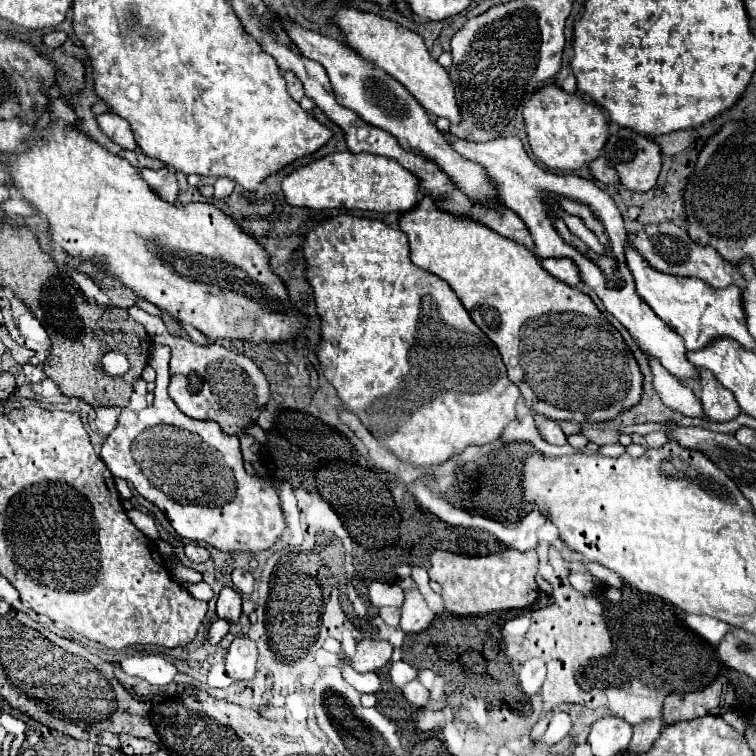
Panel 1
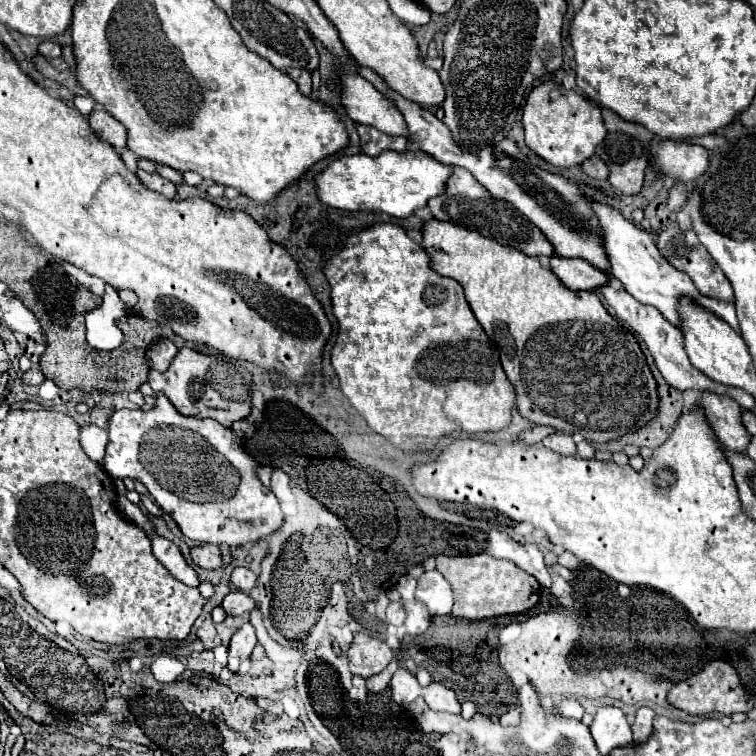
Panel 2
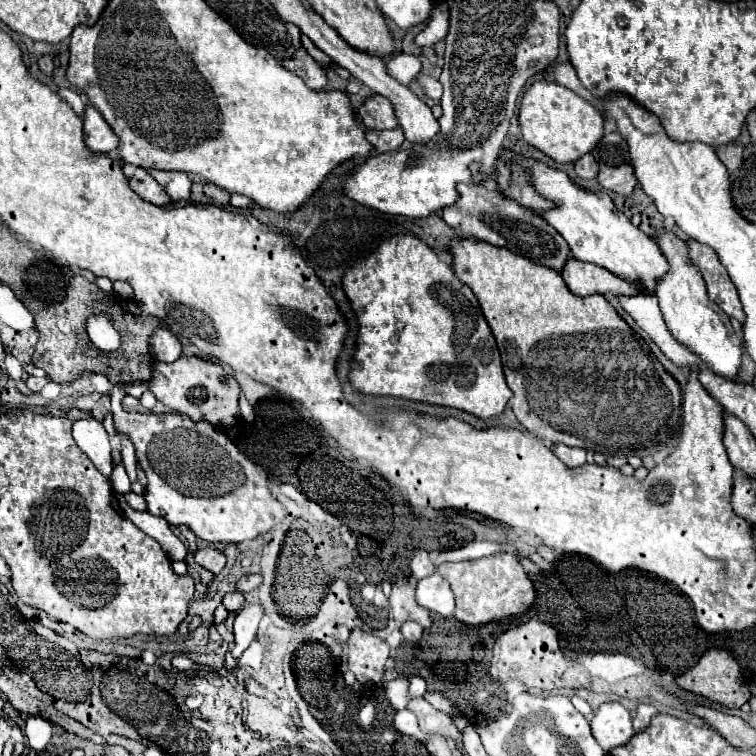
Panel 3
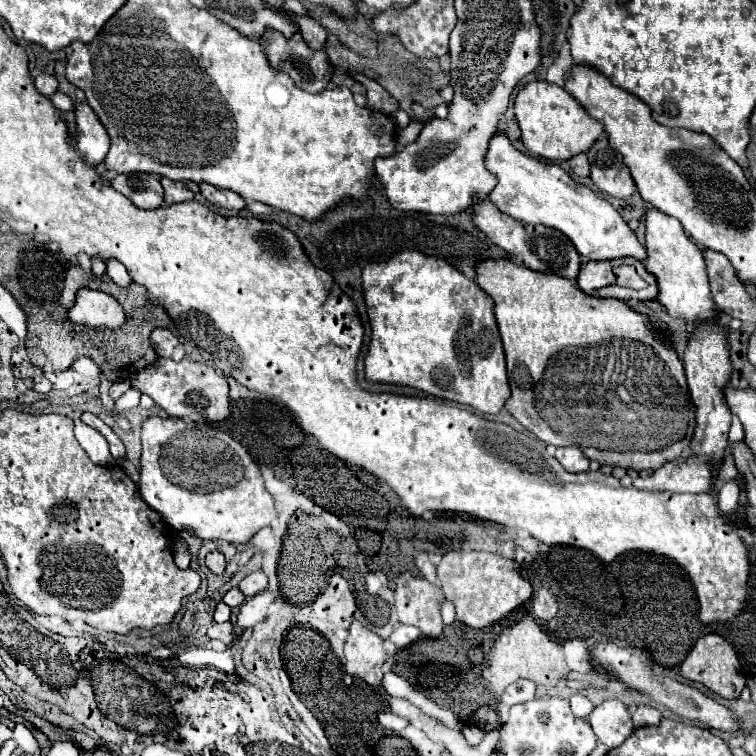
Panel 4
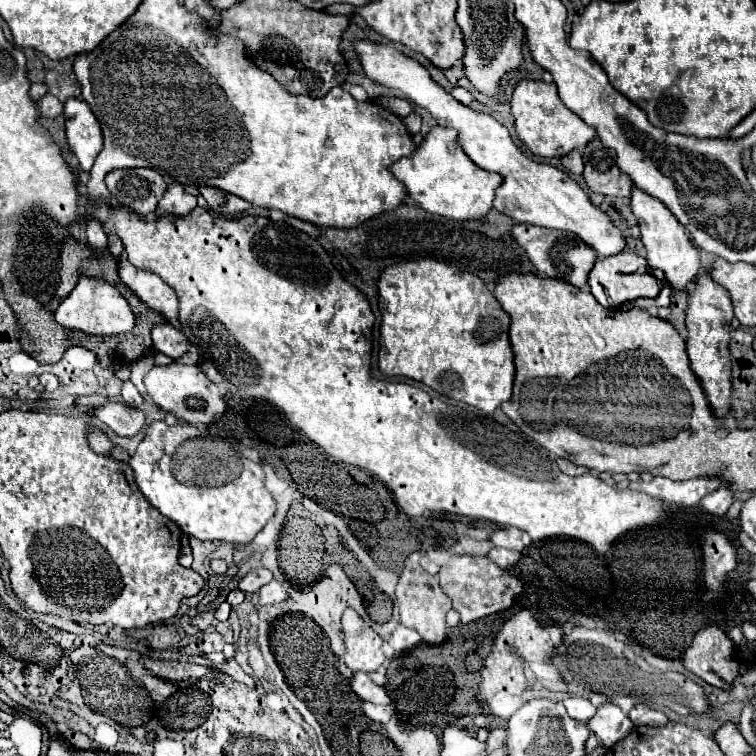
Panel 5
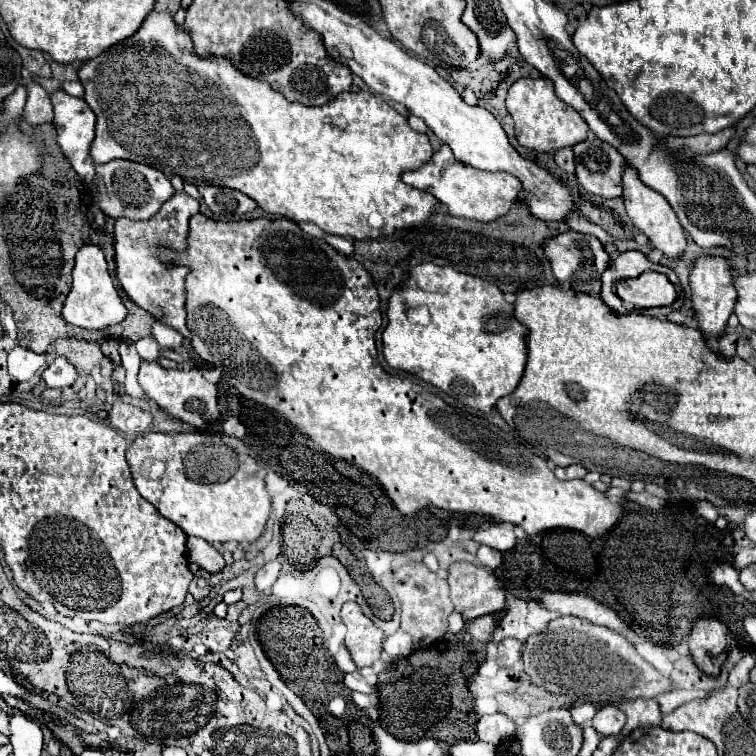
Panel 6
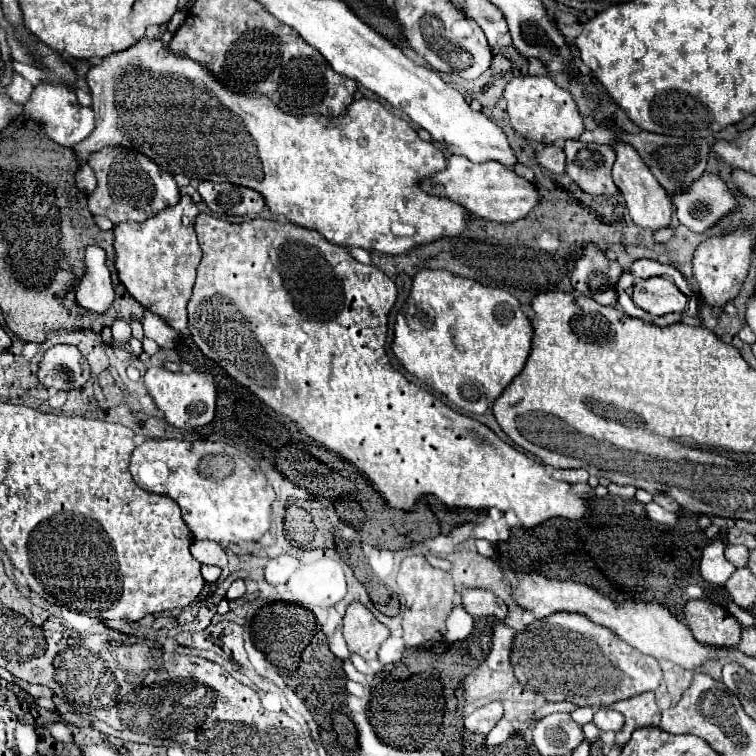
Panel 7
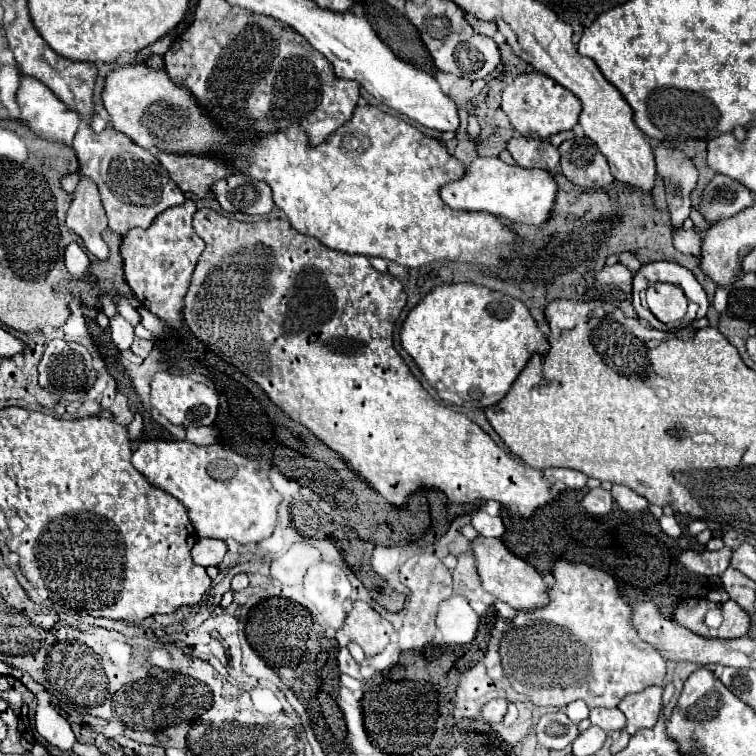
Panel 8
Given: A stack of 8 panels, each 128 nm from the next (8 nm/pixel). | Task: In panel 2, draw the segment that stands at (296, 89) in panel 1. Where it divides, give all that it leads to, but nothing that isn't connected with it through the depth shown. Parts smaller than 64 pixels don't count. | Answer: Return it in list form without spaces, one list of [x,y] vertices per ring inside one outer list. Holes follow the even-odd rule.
[[[292,68],[292,70],[288,70],[288,74],[300,86],[302,94],[306,94],[306,96],[312,94],[312,74],[306,68]]]

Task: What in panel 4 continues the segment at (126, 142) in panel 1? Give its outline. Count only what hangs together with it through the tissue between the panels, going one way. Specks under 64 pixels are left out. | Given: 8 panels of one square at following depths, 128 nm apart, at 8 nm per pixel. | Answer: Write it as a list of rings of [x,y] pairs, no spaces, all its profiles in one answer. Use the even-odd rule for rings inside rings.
[[[86,102],[76,104],[74,114],[76,114],[76,148],[82,160],[86,160],[86,164],[98,166],[108,154],[110,138],[104,126],[100,124],[98,116]]]

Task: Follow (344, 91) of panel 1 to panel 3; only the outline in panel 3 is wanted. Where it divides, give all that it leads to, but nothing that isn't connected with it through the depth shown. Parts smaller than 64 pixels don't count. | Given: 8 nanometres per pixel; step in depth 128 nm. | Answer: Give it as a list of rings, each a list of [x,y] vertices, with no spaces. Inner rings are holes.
[[[374,94],[366,98],[366,102],[358,110],[362,122],[366,128],[372,130],[390,130],[398,126],[398,118],[394,114],[394,106],[390,106],[390,100]]]

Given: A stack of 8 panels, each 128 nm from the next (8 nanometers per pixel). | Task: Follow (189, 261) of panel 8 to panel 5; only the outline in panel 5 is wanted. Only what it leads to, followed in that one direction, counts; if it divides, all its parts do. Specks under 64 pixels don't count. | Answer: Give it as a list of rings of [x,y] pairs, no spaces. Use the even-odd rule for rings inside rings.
[[[172,182],[168,184],[168,190],[164,194],[164,198],[158,204],[156,216],[164,216],[164,214],[172,214],[172,216],[186,216],[192,212],[192,208],[196,206],[196,196],[184,192],[184,186],[180,182]],[[122,252],[118,260],[118,274],[120,280],[144,302],[148,308],[160,312],[168,322],[178,322],[178,298],[176,292],[160,280],[150,270],[134,268],[134,264],[126,262],[126,252]]]

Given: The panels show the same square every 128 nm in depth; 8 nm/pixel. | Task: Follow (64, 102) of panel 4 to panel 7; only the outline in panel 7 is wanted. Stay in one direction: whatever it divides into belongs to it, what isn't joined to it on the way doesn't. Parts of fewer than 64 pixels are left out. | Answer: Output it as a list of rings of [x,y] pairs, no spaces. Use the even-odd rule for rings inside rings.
[[[14,74],[14,76],[12,76],[12,82],[6,86],[6,94],[10,96],[10,100],[12,100],[14,104],[24,104],[24,102],[28,100],[32,88],[34,88],[34,86],[32,86],[26,78],[22,78],[20,74]]]

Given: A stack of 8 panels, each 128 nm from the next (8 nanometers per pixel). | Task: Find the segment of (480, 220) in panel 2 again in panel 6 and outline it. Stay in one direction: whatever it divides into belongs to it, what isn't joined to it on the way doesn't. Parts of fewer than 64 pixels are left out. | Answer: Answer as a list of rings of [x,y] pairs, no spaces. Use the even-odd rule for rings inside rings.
[[[566,232],[566,234],[558,234],[556,238],[548,240],[544,244],[546,256],[552,262],[552,270],[556,280],[562,286],[570,286],[576,292],[586,292],[586,294],[594,294],[600,296],[602,290],[602,272],[606,272],[608,264],[610,264],[610,256],[604,250],[604,246],[600,244],[598,238],[590,236],[590,234],[580,234],[580,232]]]

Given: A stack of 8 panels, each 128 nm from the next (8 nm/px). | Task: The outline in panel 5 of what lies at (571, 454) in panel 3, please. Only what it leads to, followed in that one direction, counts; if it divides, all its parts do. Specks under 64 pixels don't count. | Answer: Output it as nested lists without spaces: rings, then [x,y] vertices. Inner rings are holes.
[[[556,458],[556,464],[558,464],[558,468],[560,468],[564,474],[568,474],[568,476],[580,476],[580,474],[586,474],[586,472],[588,472],[588,468],[576,466],[576,464],[572,464],[572,462],[564,460],[564,458]]]

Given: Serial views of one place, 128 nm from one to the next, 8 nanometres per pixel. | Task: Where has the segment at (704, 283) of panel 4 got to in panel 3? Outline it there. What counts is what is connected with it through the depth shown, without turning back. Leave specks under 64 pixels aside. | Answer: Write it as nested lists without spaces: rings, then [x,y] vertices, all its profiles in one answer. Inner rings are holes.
[[[658,228],[654,240],[670,264],[666,276],[658,278],[658,286],[654,290],[668,330],[680,344],[690,346],[696,352],[696,356],[700,356],[712,368],[714,374],[738,380],[740,356],[742,356],[740,338],[736,336],[730,318],[714,302],[710,302],[702,274],[698,272],[698,268],[694,268],[688,256],[686,240],[678,238],[668,228]]]

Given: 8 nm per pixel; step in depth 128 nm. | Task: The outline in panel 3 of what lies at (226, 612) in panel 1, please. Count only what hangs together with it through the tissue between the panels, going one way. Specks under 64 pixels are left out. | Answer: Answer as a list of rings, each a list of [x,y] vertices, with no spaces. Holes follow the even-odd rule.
[[[232,592],[232,594],[226,594],[222,604],[228,608],[228,612],[238,612],[242,606],[244,606],[244,594],[242,592]]]

